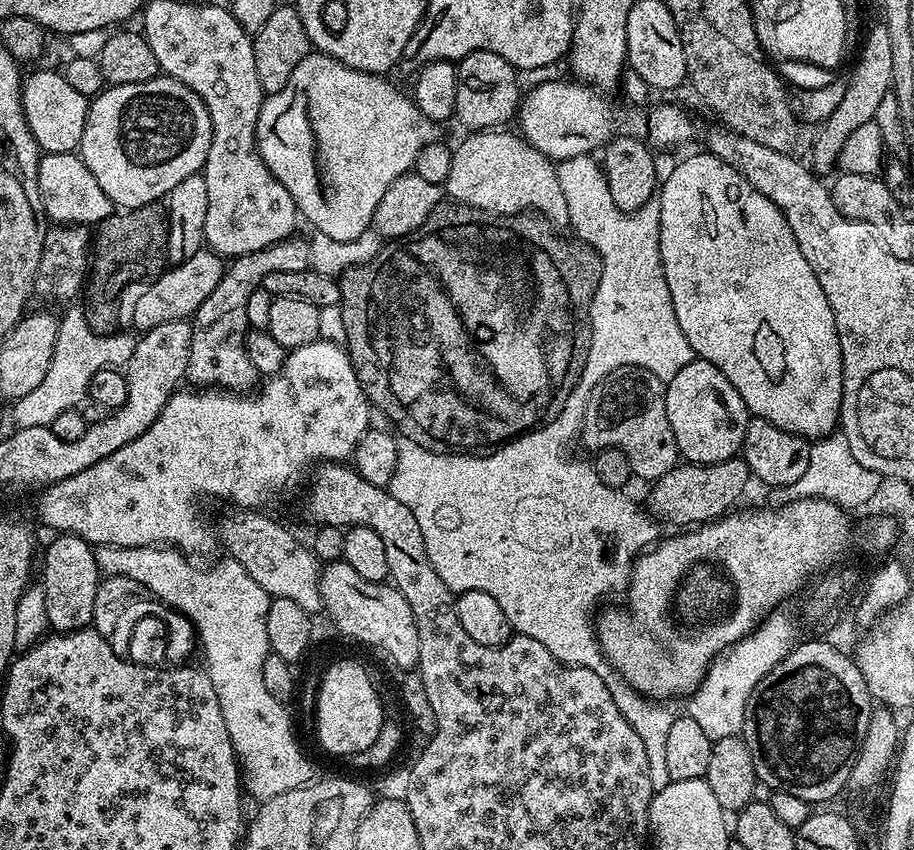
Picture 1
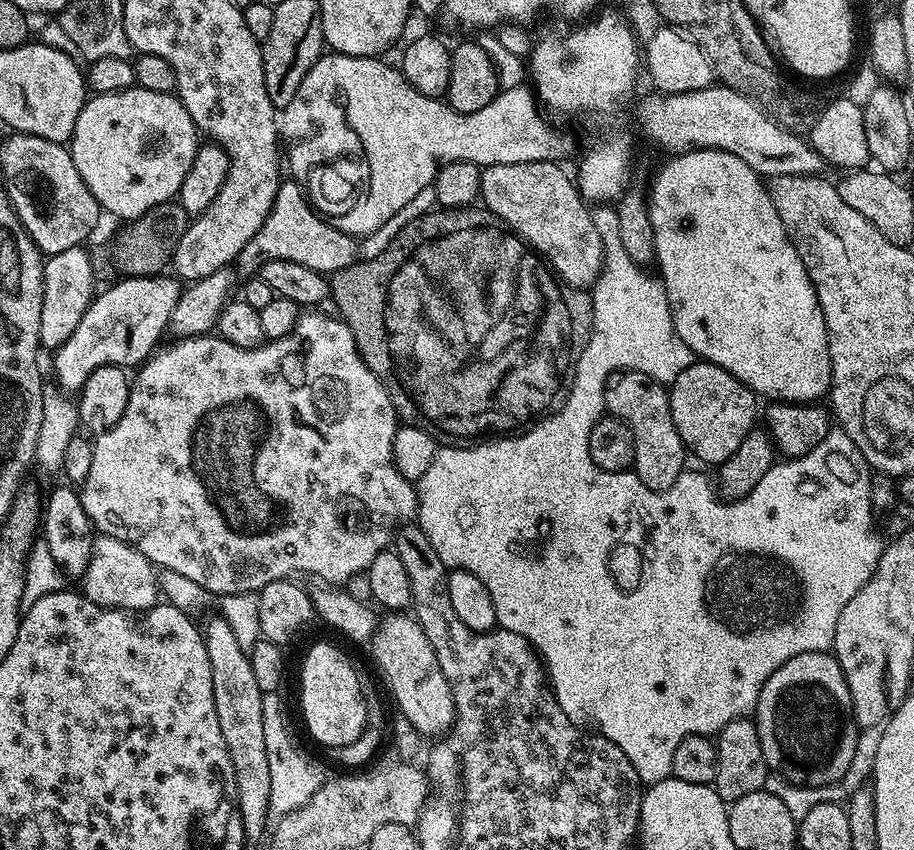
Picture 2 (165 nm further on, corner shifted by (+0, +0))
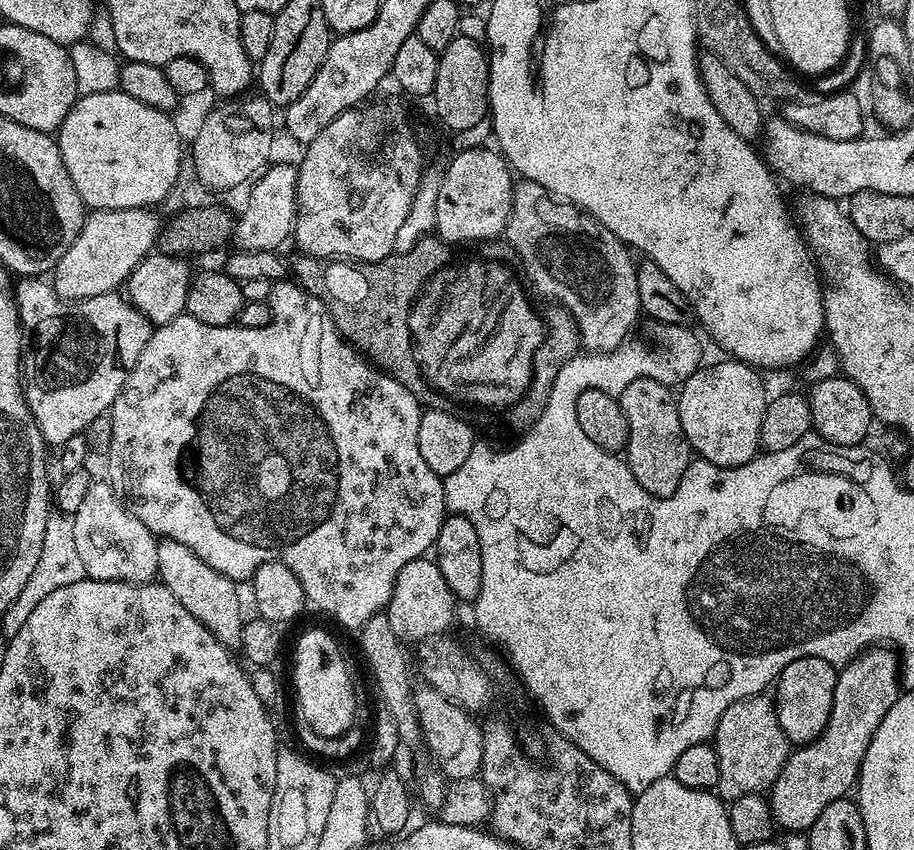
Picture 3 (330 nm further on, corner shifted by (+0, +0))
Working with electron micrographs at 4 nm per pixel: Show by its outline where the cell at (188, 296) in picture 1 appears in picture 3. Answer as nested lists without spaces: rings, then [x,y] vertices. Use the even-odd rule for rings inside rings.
[[[40,278],[21,279],[14,291],[20,325],[26,333],[26,351],[22,357],[24,397],[42,430],[45,445],[59,446],[81,435],[88,430],[84,428],[111,409],[138,362],[138,354],[150,342],[154,326],[119,291],[69,302],[56,293],[51,283]]]

